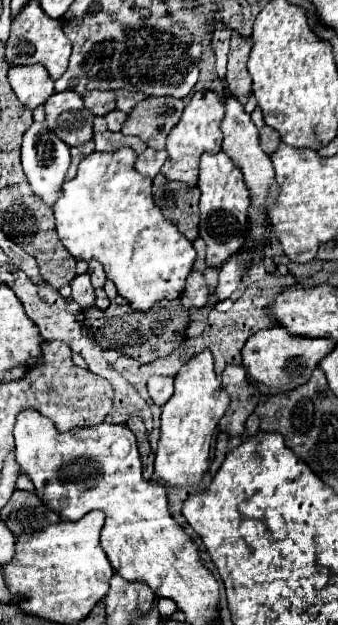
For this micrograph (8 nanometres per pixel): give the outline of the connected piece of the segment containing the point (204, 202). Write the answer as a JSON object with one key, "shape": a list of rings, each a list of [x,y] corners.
{"shape":[[[225,151],[219,153],[205,153],[201,157],[199,167],[199,183],[201,189],[201,223],[199,223],[199,235],[205,239],[207,245],[207,265],[209,267],[221,267],[231,255],[241,251],[241,245],[245,243],[247,235],[247,223],[249,223],[249,189],[245,187],[241,169],[231,161]]]}

